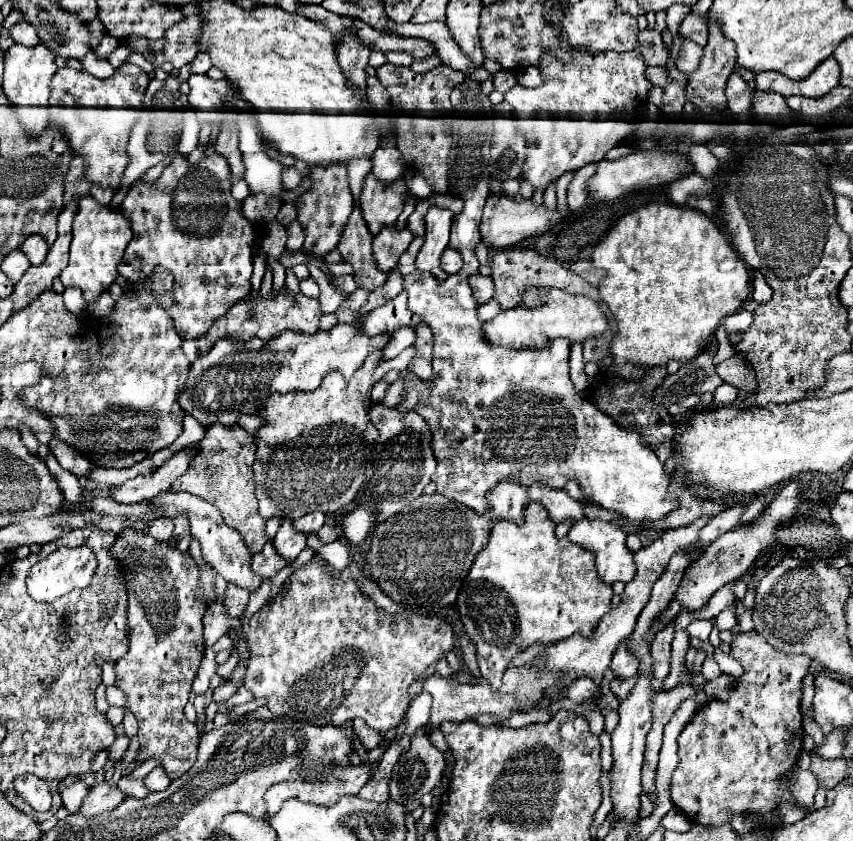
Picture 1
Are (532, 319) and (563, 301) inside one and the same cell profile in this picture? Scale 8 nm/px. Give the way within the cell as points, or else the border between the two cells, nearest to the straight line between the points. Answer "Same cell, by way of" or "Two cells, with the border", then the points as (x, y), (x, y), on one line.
Same cell, by way of (550, 317)

